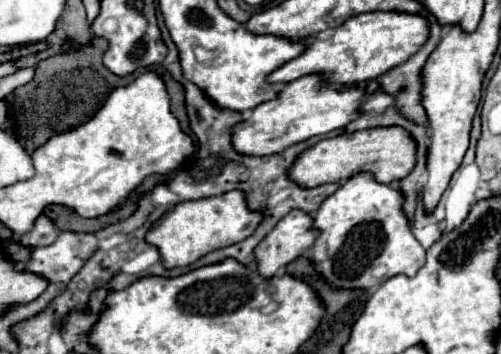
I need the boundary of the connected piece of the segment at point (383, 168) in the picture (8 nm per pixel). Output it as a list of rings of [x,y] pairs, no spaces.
[[[377,127],[367,131],[345,133],[335,139],[323,139],[309,147],[291,165],[291,179],[299,187],[319,187],[323,183],[339,183],[357,173],[371,173],[379,183],[393,183],[409,175],[415,165],[415,141],[401,127]]]

